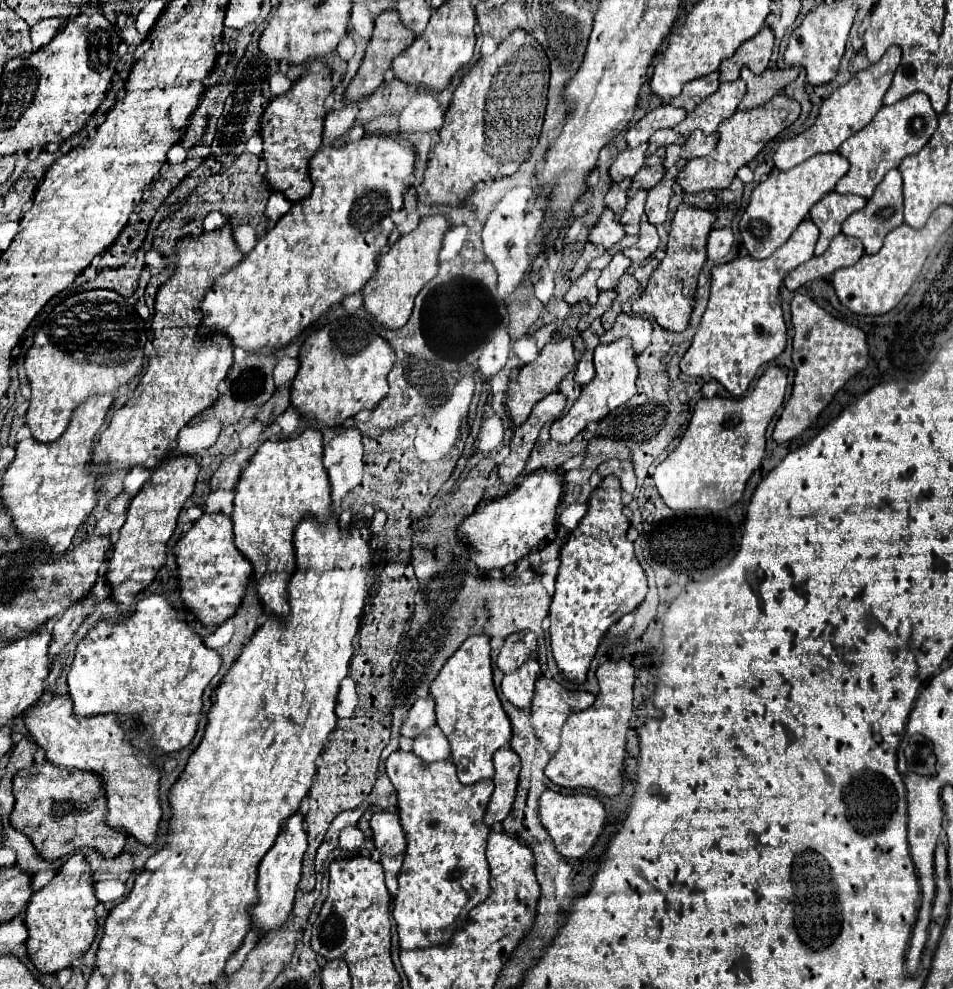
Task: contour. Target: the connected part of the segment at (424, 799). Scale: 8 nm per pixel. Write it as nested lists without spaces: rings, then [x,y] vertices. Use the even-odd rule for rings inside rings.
[[[404,751],[390,755],[390,759],[386,761],[386,773],[398,793],[400,823],[408,841],[404,865],[398,875],[400,887],[392,911],[398,925],[400,949],[438,947],[452,939],[452,935],[468,921],[468,913],[490,893],[490,867],[484,855],[490,829],[484,825],[484,813],[494,793],[494,783],[492,779],[484,779],[466,787],[458,781],[456,765],[450,759],[424,763],[418,755]]]

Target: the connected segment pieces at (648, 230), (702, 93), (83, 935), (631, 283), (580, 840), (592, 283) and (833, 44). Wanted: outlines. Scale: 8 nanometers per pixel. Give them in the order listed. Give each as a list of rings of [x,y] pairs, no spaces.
[[[646,215],[640,221],[640,235],[638,237],[640,239],[638,239],[638,243],[634,247],[622,251],[634,263],[642,263],[644,259],[648,259],[658,249],[658,233],[656,233],[656,227],[652,223],[648,223]]]
[[[712,73],[708,77],[700,77],[696,81],[690,81],[684,85],[682,93],[674,99],[670,99],[672,107],[682,107],[686,111],[694,111],[702,101],[706,101],[712,93],[716,93],[720,81],[718,81],[718,73]]]
[[[82,853],[72,855],[62,869],[54,875],[54,879],[36,891],[26,907],[24,923],[28,927],[28,955],[38,971],[42,973],[58,973],[72,965],[72,961],[84,955],[92,939],[96,935],[98,923],[94,909],[98,899],[94,895],[94,881],[92,871],[88,871],[88,861]]]
[[[628,273],[622,275],[622,279],[620,279],[618,287],[616,287],[616,293],[618,293],[616,301],[620,301],[620,303],[628,301],[630,297],[634,297],[638,293],[638,289],[640,289],[640,283],[632,275],[628,275]]]
[[[546,789],[540,797],[540,819],[552,837],[556,851],[568,859],[580,859],[594,847],[598,835],[602,833],[606,811],[604,805],[592,795],[562,795],[558,791]]]
[[[588,269],[588,271],[586,271],[578,281],[574,281],[572,287],[568,289],[568,293],[566,293],[566,297],[564,297],[566,303],[568,303],[568,305],[574,305],[574,303],[578,303],[578,301],[582,301],[582,299],[588,299],[588,303],[594,305],[594,303],[596,303],[596,297],[598,297],[598,287],[596,287],[598,277],[600,277],[600,271]]]
[[[834,1],[832,5],[822,3],[816,9],[812,9],[804,17],[802,25],[792,31],[792,37],[790,37],[786,53],[784,53],[786,65],[790,65],[790,67],[802,65],[806,69],[806,81],[810,85],[830,83],[838,73],[840,59],[844,55],[846,39],[848,39],[854,17],[856,17],[856,7],[848,1]]]

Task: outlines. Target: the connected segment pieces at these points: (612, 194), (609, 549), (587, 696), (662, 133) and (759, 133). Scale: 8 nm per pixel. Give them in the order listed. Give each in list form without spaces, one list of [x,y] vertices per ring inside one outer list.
[[[630,177],[620,181],[620,183],[612,183],[612,187],[606,193],[606,207],[616,213],[616,219],[620,219],[620,215],[624,213],[624,207],[626,207],[626,201],[628,201],[626,191],[628,191],[630,183],[632,183]]]
[[[614,475],[604,477],[602,485],[588,501],[588,513],[578,523],[578,527],[570,533],[570,537],[560,553],[562,563],[560,563],[560,571],[558,571],[558,579],[556,579],[556,593],[552,597],[552,605],[550,605],[550,621],[552,621],[550,641],[552,641],[552,655],[556,659],[558,671],[560,671],[562,679],[566,679],[566,681],[574,681],[574,683],[586,681],[590,661],[596,655],[602,635],[610,629],[610,625],[614,625],[626,613],[634,611],[644,601],[646,591],[648,591],[646,573],[640,567],[638,559],[634,557],[634,545],[626,539],[626,531],[628,531],[630,523],[622,513],[624,505],[620,501],[620,495],[622,495],[620,481]]]
[[[540,677],[536,681],[530,723],[550,755],[554,755],[560,747],[560,731],[566,719],[592,707],[594,699],[596,695],[588,691],[568,691],[554,679]]]
[[[660,129],[650,137],[650,147],[648,153],[656,153],[658,147],[666,147],[670,143],[676,143],[676,133],[674,129]]]
[[[776,95],[768,103],[754,107],[754,109],[738,109],[732,117],[724,119],[718,127],[720,141],[712,149],[708,157],[698,157],[686,163],[686,167],[678,173],[678,185],[686,193],[698,193],[706,189],[726,189],[730,187],[732,179],[736,177],[736,171],[744,165],[748,165],[762,149],[764,145],[774,139],[780,131],[790,127],[800,115],[800,103],[786,97],[786,95]]]

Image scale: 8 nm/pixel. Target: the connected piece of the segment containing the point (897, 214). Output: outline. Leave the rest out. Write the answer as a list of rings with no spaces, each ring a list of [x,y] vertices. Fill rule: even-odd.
[[[892,169],[886,173],[882,183],[876,187],[874,195],[868,199],[866,207],[862,211],[856,211],[852,217],[848,217],[842,225],[842,233],[850,237],[858,237],[864,243],[866,253],[878,253],[882,247],[882,241],[886,233],[890,233],[894,227],[902,225],[902,175],[898,169]]]

